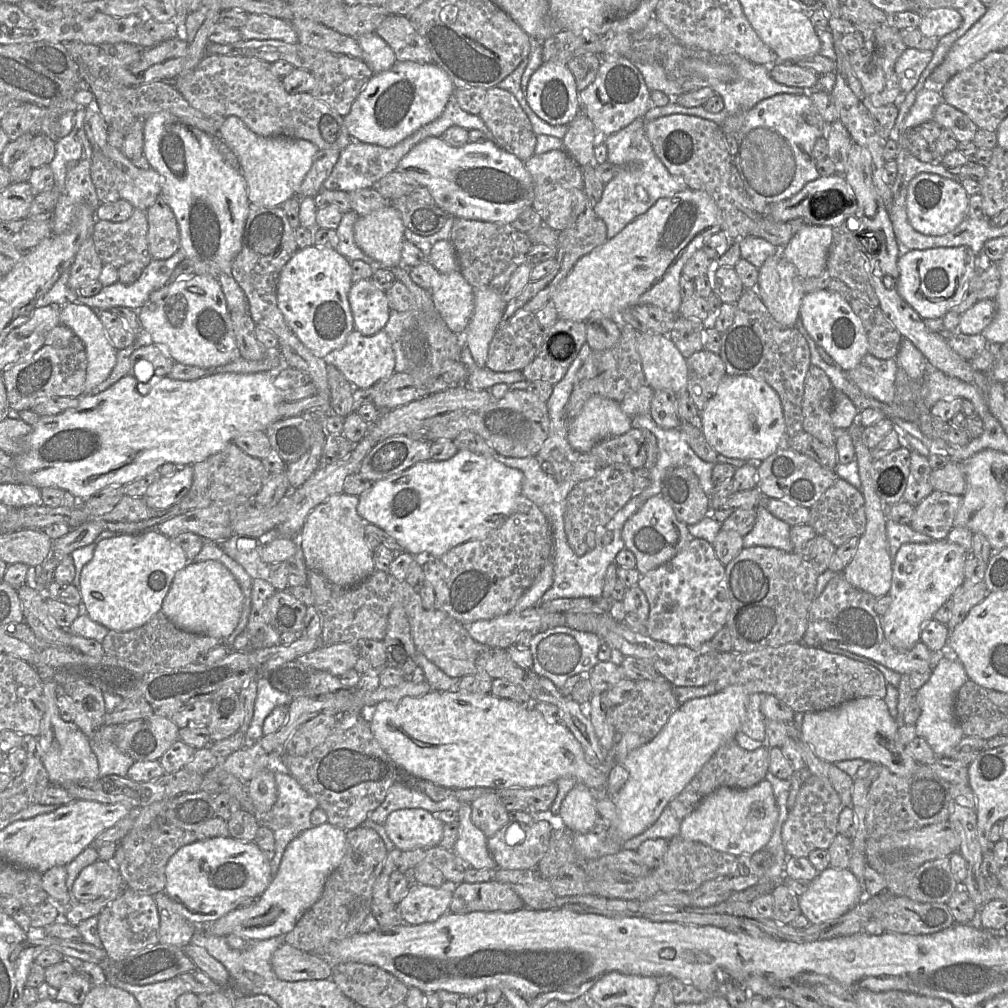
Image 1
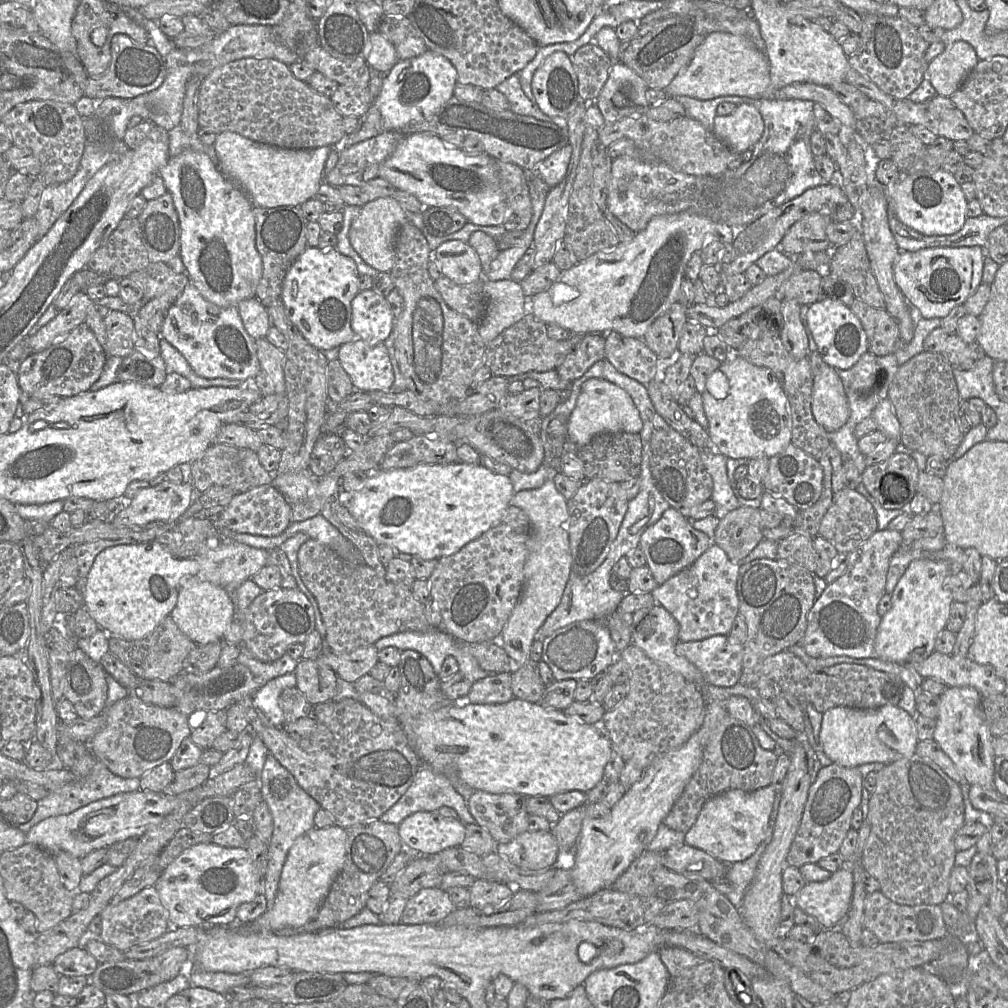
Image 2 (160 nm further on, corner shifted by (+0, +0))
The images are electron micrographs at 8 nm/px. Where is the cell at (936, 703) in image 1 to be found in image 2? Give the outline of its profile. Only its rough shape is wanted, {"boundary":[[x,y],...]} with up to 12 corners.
{"boundary":[[947,687],[933,740],[995,790],[994,737],[973,687]]}

